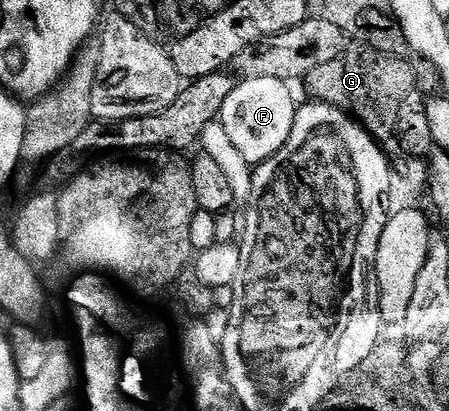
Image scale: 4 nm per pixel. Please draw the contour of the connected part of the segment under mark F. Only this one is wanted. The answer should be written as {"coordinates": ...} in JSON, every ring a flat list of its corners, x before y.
{"coordinates":[[249,77,240,80,233,95,225,99,218,120,223,122,233,147,237,147,237,151,241,151,241,155,245,155,245,159,253,167,268,161,277,151,281,151,293,131,297,100,291,94,291,89,292,86,286,81]]}

